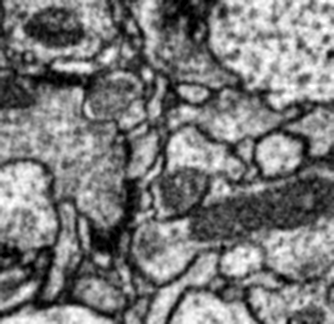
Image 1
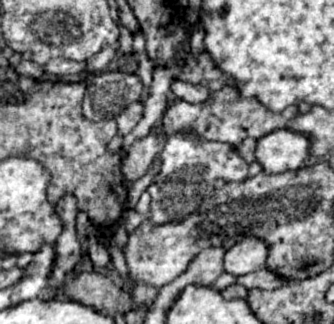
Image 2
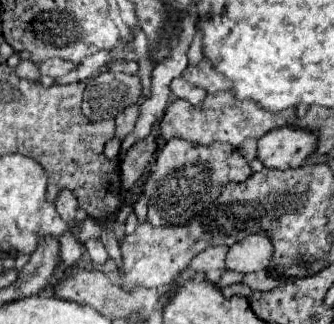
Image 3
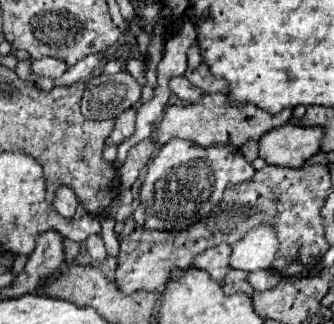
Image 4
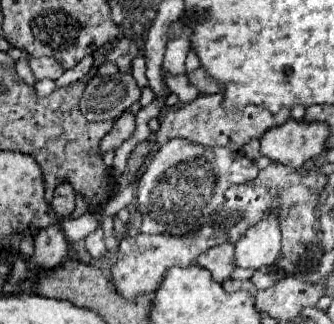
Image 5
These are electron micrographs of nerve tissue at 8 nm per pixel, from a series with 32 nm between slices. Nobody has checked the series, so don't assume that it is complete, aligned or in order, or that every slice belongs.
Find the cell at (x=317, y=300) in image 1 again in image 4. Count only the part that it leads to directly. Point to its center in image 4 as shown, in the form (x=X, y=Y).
(x=296, y=302)

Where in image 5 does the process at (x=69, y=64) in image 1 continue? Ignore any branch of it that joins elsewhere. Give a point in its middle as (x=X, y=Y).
(x=42, y=68)

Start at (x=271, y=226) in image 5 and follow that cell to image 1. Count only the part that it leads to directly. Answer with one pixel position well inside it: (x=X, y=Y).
(x=243, y=260)

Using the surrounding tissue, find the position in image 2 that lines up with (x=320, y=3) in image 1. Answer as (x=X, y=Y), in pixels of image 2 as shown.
(x=320, y=3)

